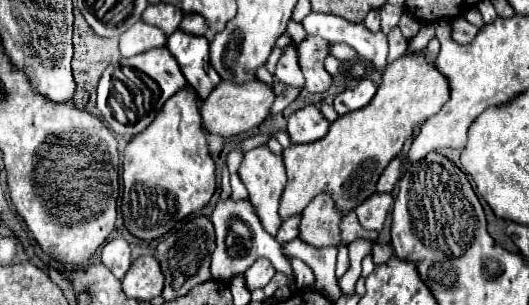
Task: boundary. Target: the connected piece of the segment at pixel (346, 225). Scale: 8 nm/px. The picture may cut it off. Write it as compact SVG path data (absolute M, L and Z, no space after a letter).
M351 211L349 215L345 215L345 217L341 219L341 241L347 243L347 245L353 243L355 239L367 239L367 241L371 239L371 241L375 241L377 235L379 235L379 233L375 233L375 231L365 231L365 229L359 225L355 211Z

